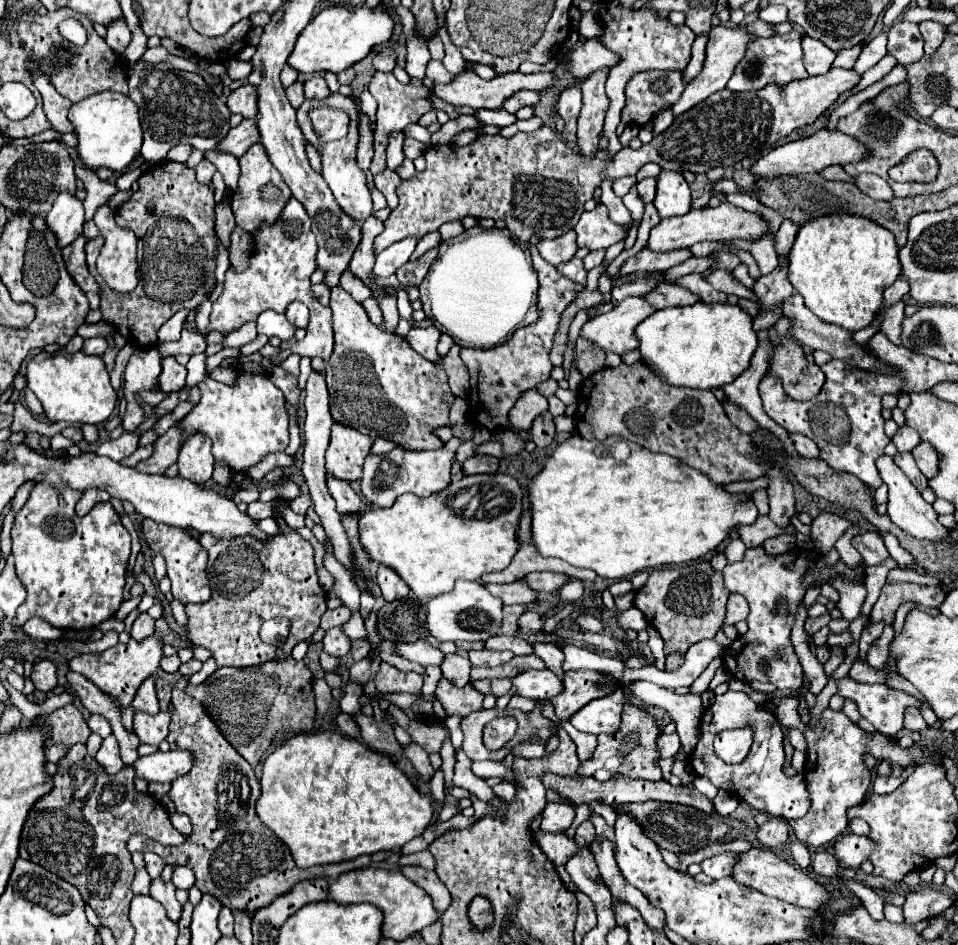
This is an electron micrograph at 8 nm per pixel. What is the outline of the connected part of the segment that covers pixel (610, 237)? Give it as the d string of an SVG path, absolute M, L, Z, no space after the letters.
M604 204L584 212L574 226L574 232L578 234L578 246L586 246L590 250L606 250L626 236L624 228L608 218L608 208Z

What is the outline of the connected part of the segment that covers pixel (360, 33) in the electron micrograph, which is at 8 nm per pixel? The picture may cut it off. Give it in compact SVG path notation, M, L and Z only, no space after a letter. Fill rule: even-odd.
M328 6L300 32L296 46L288 56L288 66L298 72L342 72L360 62L372 46L388 42L392 28L394 22L382 6L374 10L368 10L366 6L358 10L350 10L348 6Z

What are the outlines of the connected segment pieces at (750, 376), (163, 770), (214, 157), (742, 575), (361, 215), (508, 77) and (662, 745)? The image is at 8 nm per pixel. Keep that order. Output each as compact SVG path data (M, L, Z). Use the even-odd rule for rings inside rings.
M768 330L764 332L758 332L758 348L752 356L752 362L748 366L746 372L742 372L734 382L722 386L724 390L724 400L726 402L732 402L732 404L738 404L740 408L744 408L762 428L766 428L768 432L772 432L774 436L778 436L778 440L782 440L788 455L792 458L799 457L788 432L774 424L766 412L762 410L762 402L760 402L760 396L758 396L758 384L762 380L762 376L768 372L768 360L770 360L770 352L772 352L772 346L768 342Z
M170 750L170 752L154 752L150 756L140 756L132 768L138 778L144 778L146 782L164 782L170 784L178 776L186 774L192 766L192 754L182 750Z
M208 150L204 152L206 160L210 160L218 172L224 176L224 182L226 182L226 188L230 192L234 192L238 188L238 176L240 176L240 168L238 168L238 158L236 156L230 156L230 154L224 154L224 152L214 152L214 150Z
M756 546L756 548L748 548L744 558L740 562L732 562L726 564L726 568L722 570L724 574L724 584L730 592L738 592L742 594L748 604L750 604L750 616L748 616L748 632L744 636L740 636L740 642L734 640L726 650L724 650L724 666L728 668L728 672L744 682L770 682L776 688L800 688L802 686L802 678L804 678L804 670L802 664L794 652L794 646L790 642L790 632L792 626L796 622L796 612L798 606L802 602L802 596L808 588L816 586L818 582L830 582L830 584L838 590L840 594L840 612L846 620L856 620L862 614L862 604L866 600L866 586L862 586L866 582L866 566L858 564L858 566L848 566L842 560L838 560L836 564L828 566L826 556L820 554L818 550L790 550L786 554L778 554L772 556L764 550L764 546ZM778 598L786 598L790 602L790 614L788 616L780 616L774 610L774 604ZM761 661L768 663L767 672L760 672L759 665Z
M330 94L326 100L304 100L302 106L298 108L298 122L300 122L300 128L304 132L304 138L310 142L310 144L318 144L314 132L312 132L312 124L310 124L310 118L308 118L308 110L314 110L314 108L320 108L320 106L330 106L330 108L338 108L338 110L344 110L348 116L350 116L350 128L348 128L348 134L338 140L338 142L328 142L322 150L322 178L326 180L326 184L330 186L338 206L352 218L352 220L358 220L358 222L364 222L368 216L372 216L372 198L370 198L370 190L366 186L366 174L356 166L356 144L358 144L358 110L352 102L350 96L342 96L342 94Z
M464 70L460 74L456 74L452 78L452 82L448 84L440 84L440 82L434 82L434 94L438 98L442 98L444 102L452 104L452 106L470 106L474 110L480 110L480 108L500 108L502 102L514 94L516 90L522 90L522 88L528 88L528 90L534 90L534 92L540 92L544 88L548 88L550 84L554 84L554 76L550 72L546 74L522 74L522 72L510 72L510 74L502 74L502 76L494 76L492 80L484 80L480 78L476 72L472 70Z
M676 732L672 734L661 733L656 743L662 758L673 757L681 746L680 739Z

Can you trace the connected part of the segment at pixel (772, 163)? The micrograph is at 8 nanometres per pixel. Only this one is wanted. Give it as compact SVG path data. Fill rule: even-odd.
M818 130L816 134L808 136L808 138L800 138L788 144L782 144L774 150L770 150L768 154L764 154L760 160L756 160L750 168L750 172L754 172L754 176L758 176L758 180L774 180L778 176L786 176L786 174L808 174L808 172L820 172L822 168L830 166L830 164L848 164L848 162L858 162L866 156L866 148L852 136L846 136L842 132L828 132Z

